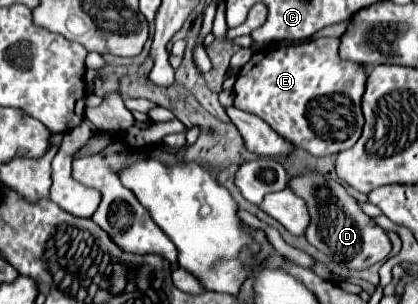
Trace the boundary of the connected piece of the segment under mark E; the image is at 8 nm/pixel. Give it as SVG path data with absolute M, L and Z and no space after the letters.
M319 38L295 48L265 48L239 70L235 108L265 120L279 136L313 156L331 156L351 148L363 128L361 96L367 74L337 54L339 38Z

